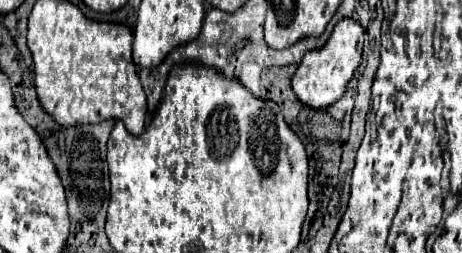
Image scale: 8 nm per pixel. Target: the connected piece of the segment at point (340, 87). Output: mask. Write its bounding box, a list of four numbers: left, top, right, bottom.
[292,19,362,109]

